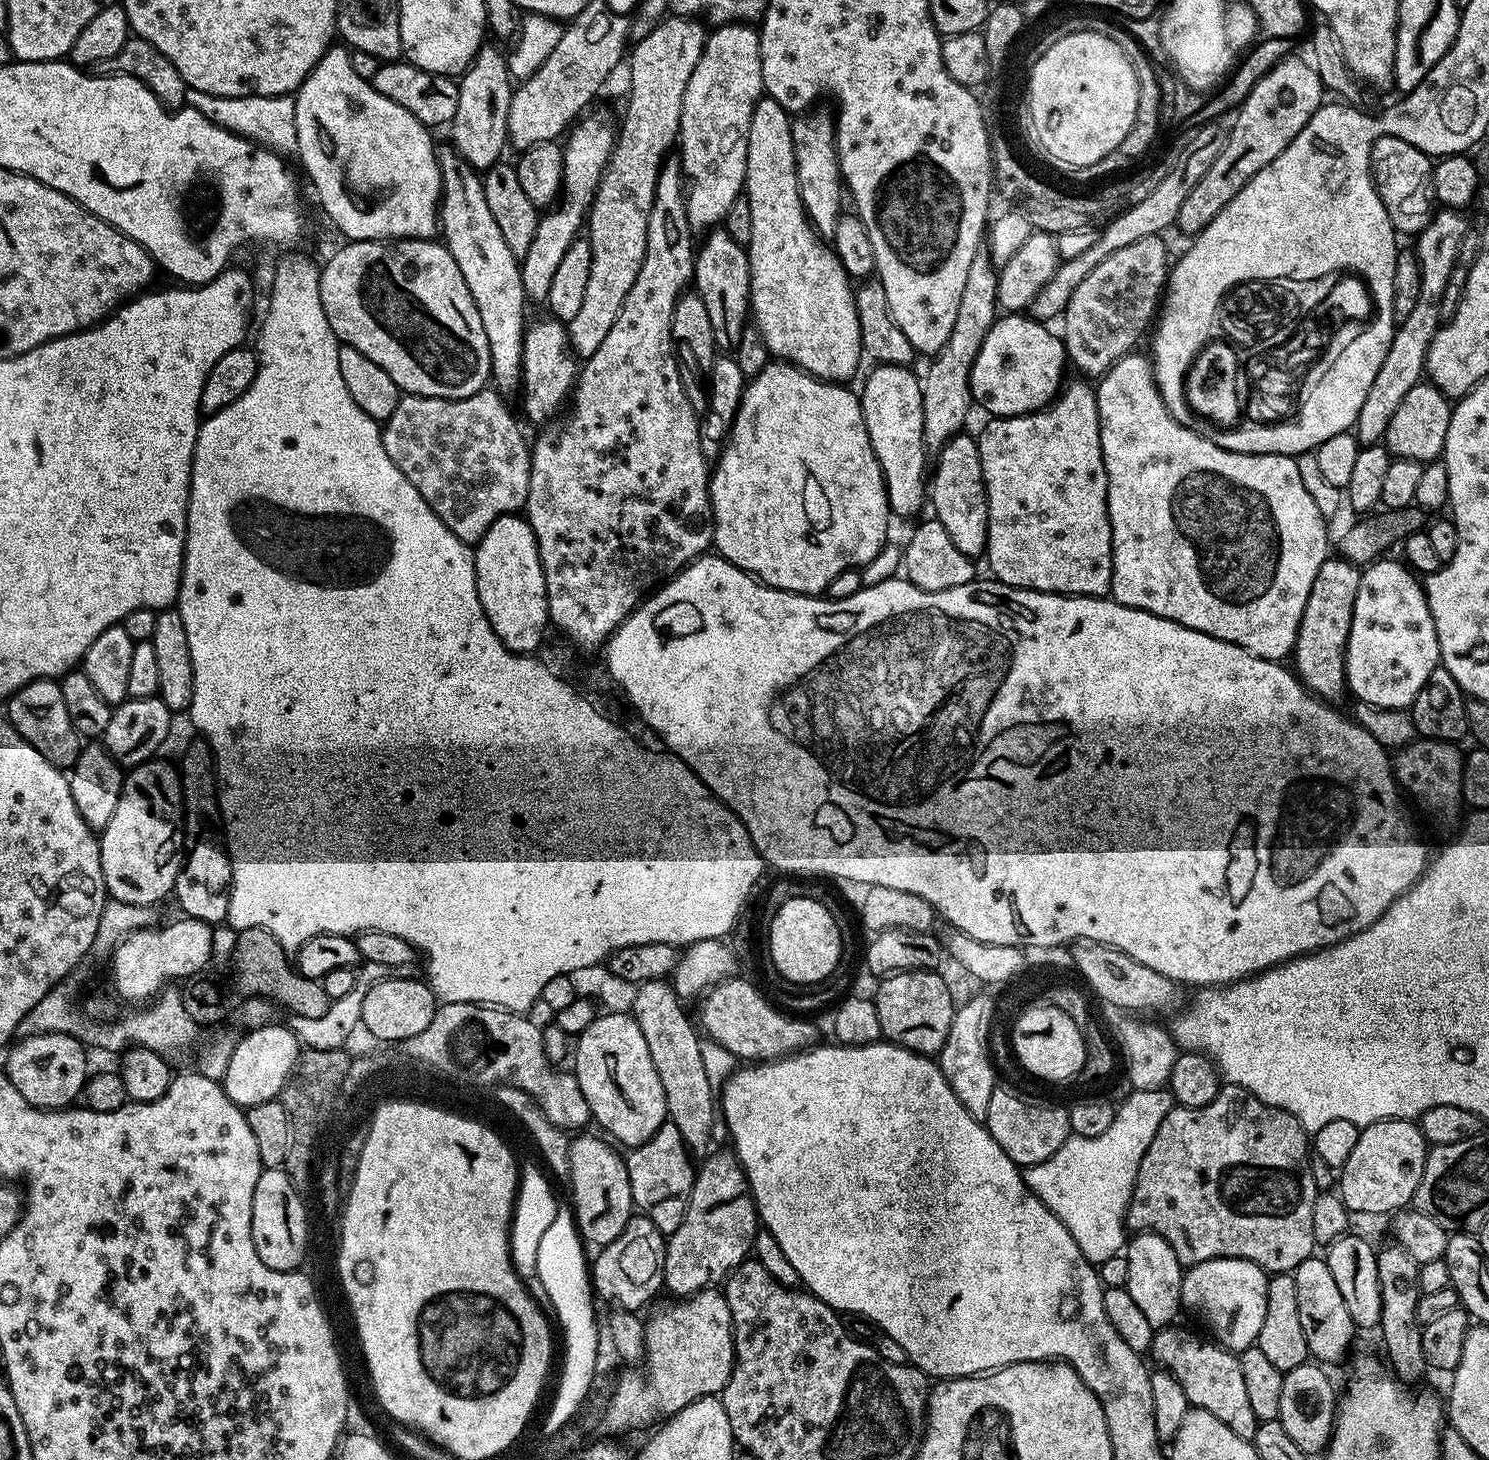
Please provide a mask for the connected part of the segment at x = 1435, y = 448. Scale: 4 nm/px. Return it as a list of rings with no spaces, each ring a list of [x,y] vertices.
[[[1431,382],[1415,384],[1402,398],[1402,406],[1394,410],[1390,426],[1383,438],[1383,445],[1393,457],[1402,460],[1436,462],[1443,457],[1446,446],[1446,430],[1450,430],[1453,405],[1449,397],[1437,390]]]

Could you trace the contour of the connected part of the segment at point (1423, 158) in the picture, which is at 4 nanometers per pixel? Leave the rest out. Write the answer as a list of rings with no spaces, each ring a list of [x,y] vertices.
[[[1383,136],[1372,147],[1371,164],[1373,183],[1383,205],[1390,215],[1391,224],[1401,235],[1419,235],[1431,220],[1434,207],[1432,190],[1431,157],[1423,152],[1421,147],[1409,140],[1396,136]]]

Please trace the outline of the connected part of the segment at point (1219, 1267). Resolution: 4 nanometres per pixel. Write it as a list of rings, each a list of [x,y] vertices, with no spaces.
[[[1210,1258],[1206,1262],[1191,1265],[1182,1278],[1180,1302],[1185,1309],[1197,1312],[1208,1323],[1207,1331],[1211,1339],[1221,1344],[1230,1352],[1245,1352],[1255,1345],[1258,1334],[1262,1330],[1262,1322],[1266,1319],[1266,1294],[1270,1276],[1254,1262],[1242,1258]]]

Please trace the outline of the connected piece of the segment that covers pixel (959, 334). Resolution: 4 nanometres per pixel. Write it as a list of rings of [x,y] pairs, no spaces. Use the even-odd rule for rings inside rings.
[[[979,250],[974,254],[974,262],[970,262],[970,270],[966,273],[966,286],[962,289],[962,298],[958,302],[958,315],[954,317],[954,327],[950,329],[950,338],[946,338],[946,346],[931,357],[932,365],[928,373],[923,373],[920,389],[922,390],[922,414],[924,415],[924,447],[929,453],[939,453],[940,449],[961,431],[964,419],[968,416],[968,407],[973,407],[972,387],[968,385],[972,373],[974,358],[982,348],[986,334],[998,319],[998,305],[996,302],[997,267],[992,262],[992,253]]]

